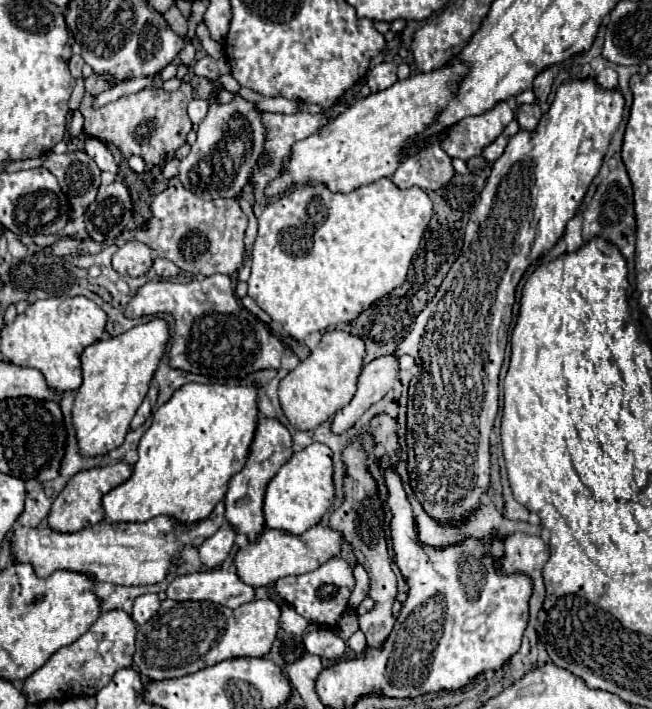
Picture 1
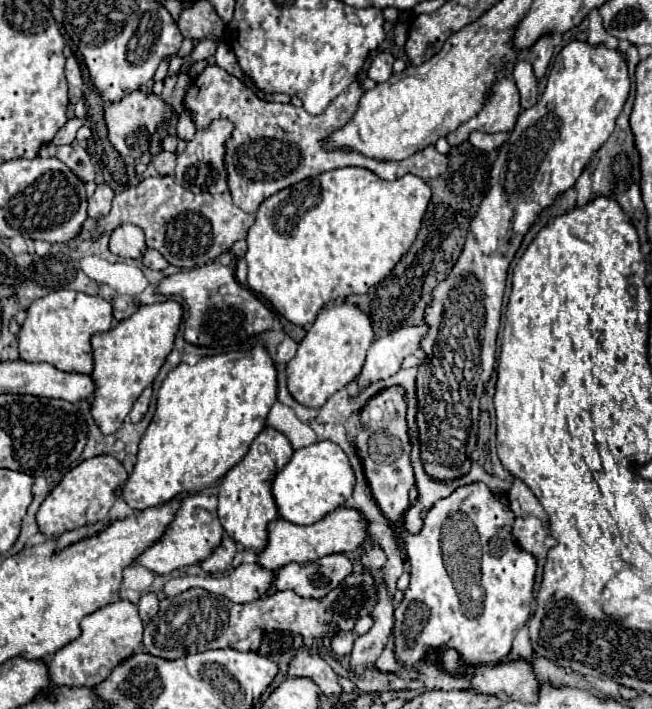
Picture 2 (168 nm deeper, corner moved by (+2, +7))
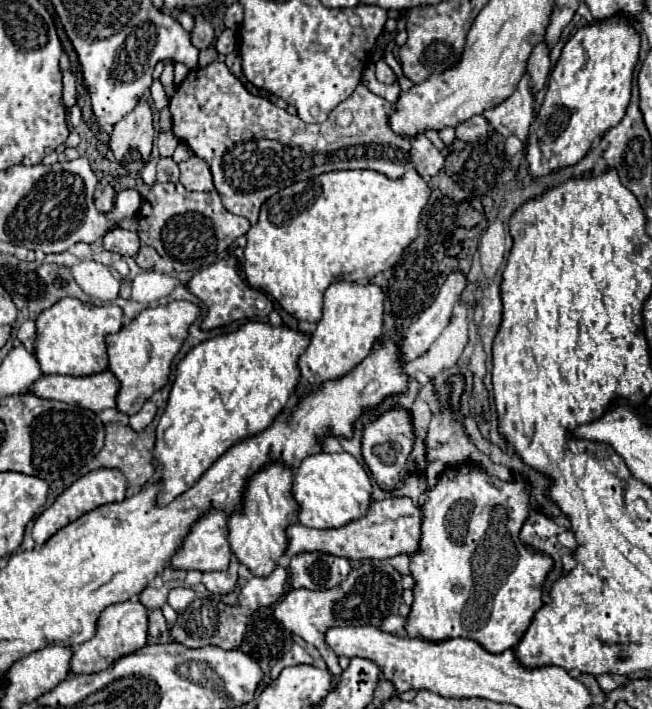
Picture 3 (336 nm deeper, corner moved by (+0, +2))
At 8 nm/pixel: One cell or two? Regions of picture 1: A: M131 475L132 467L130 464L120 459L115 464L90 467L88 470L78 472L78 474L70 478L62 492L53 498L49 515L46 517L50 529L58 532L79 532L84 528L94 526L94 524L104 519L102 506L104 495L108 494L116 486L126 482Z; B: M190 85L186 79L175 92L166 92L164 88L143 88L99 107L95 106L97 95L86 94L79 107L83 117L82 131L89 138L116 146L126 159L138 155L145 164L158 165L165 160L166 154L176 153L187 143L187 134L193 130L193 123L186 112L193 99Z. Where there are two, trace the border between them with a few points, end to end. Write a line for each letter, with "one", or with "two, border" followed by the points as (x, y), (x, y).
A: one
B: one

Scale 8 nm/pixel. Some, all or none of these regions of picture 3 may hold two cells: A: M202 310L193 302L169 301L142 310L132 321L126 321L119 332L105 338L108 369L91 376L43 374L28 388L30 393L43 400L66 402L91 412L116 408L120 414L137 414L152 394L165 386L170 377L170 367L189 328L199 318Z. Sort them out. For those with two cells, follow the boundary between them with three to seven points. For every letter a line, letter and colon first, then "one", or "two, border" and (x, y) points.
A: two, border (108, 369), (118, 383), (115, 407)

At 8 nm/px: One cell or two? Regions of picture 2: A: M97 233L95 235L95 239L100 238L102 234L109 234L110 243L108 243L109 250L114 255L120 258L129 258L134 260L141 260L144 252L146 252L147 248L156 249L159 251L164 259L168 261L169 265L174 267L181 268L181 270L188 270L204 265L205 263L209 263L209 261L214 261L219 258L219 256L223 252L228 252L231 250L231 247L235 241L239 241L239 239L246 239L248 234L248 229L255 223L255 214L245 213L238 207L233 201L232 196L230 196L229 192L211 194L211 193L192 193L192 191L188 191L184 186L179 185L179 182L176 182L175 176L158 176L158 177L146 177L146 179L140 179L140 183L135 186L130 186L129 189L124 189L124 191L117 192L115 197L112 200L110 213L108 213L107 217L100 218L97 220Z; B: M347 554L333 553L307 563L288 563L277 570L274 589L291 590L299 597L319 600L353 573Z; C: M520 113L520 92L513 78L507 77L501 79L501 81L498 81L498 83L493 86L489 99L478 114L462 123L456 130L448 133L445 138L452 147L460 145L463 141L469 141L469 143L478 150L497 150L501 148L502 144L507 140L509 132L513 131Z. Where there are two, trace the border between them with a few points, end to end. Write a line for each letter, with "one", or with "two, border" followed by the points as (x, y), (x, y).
A: two, border (109, 234), (121, 223), (135, 224), (143, 232), (144, 242), (147, 247)
B: one
C: two, border (508, 133), (502, 131), (489, 133), (474, 130), (467, 137), (467, 140)

